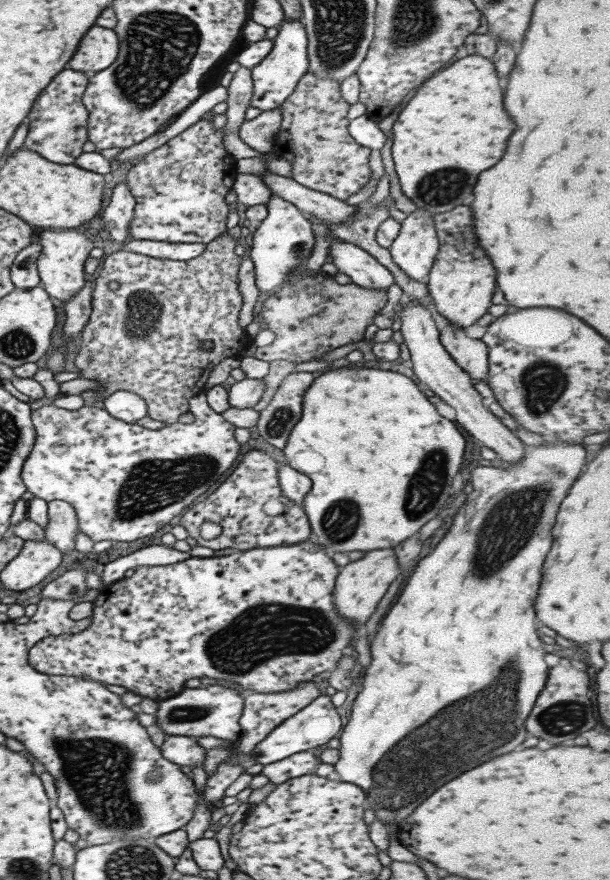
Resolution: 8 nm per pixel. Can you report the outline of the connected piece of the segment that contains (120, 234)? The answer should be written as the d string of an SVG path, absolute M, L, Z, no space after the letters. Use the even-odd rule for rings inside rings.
M122 182L113 188L110 204L104 208L102 220L105 222L113 239L117 242L126 242L130 239L130 220L134 217L136 202L128 183Z

